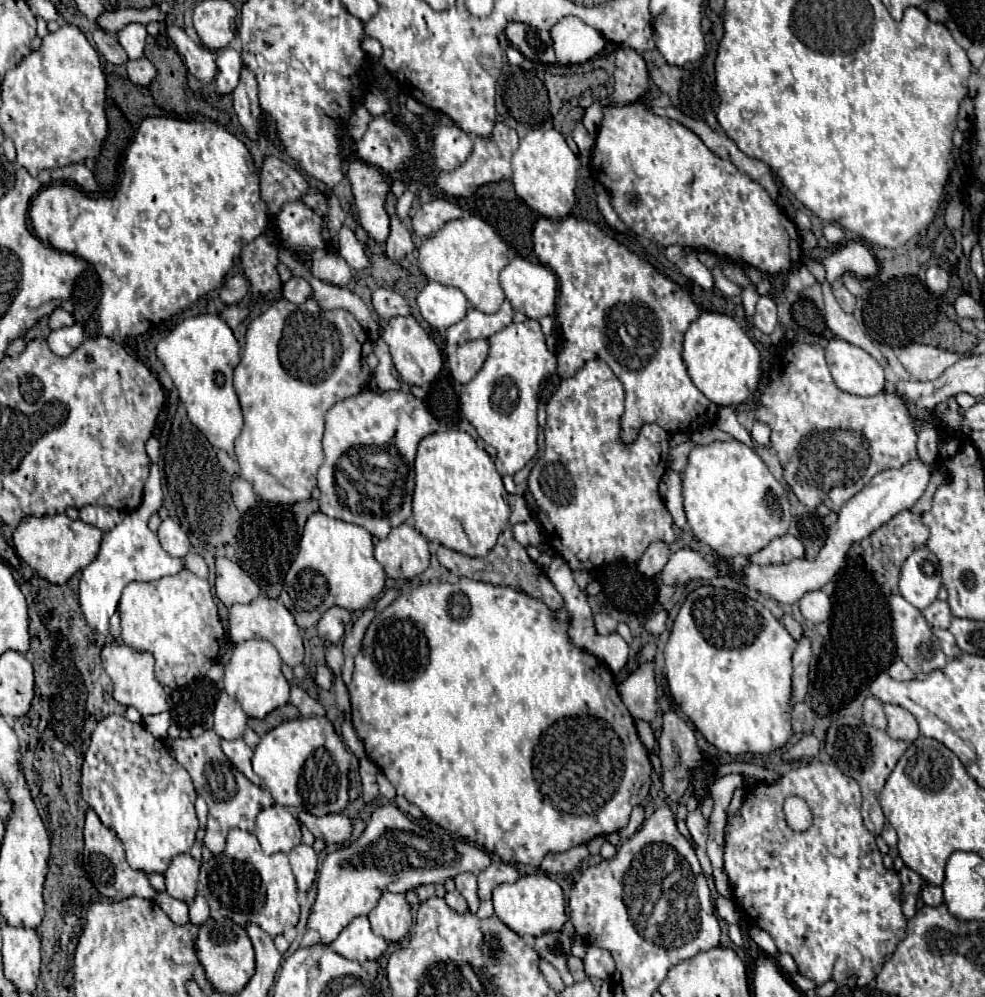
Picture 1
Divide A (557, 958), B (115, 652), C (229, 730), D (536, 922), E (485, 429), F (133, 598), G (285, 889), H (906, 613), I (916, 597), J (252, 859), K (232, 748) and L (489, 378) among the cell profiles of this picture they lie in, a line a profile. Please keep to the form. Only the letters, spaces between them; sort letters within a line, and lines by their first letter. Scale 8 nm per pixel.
A
B
C
D
E L
F
G J
H
I
K

